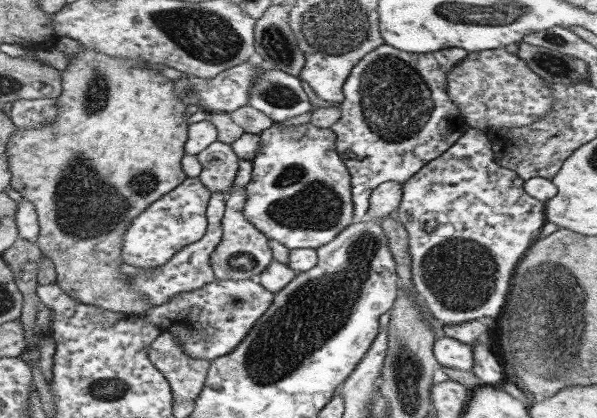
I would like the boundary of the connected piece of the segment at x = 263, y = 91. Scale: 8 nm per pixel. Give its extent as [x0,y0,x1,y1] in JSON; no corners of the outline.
[248,67,312,123]

